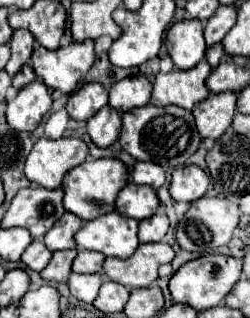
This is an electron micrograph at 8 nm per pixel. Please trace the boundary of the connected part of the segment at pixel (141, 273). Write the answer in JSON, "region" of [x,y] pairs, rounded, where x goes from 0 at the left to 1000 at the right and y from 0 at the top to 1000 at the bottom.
{"region":[[[580,764],[540,783],[540,796],[516,814],[460,814],[428,808],[412,827],[412,852],[436,871],[436,884],[460,884],[476,896],[548,909],[548,903],[596,903],[628,877],[636,833],[684,827],[700,808],[684,770],[668,764]]]}

